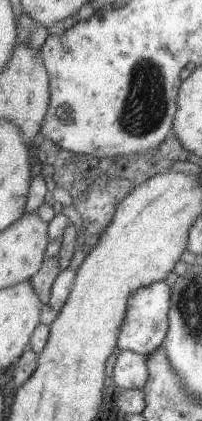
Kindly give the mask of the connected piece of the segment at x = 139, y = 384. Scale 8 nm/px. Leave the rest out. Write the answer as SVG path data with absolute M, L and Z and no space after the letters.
M123 350L117 357L113 379L118 389L142 390L149 379L146 357L134 351Z

